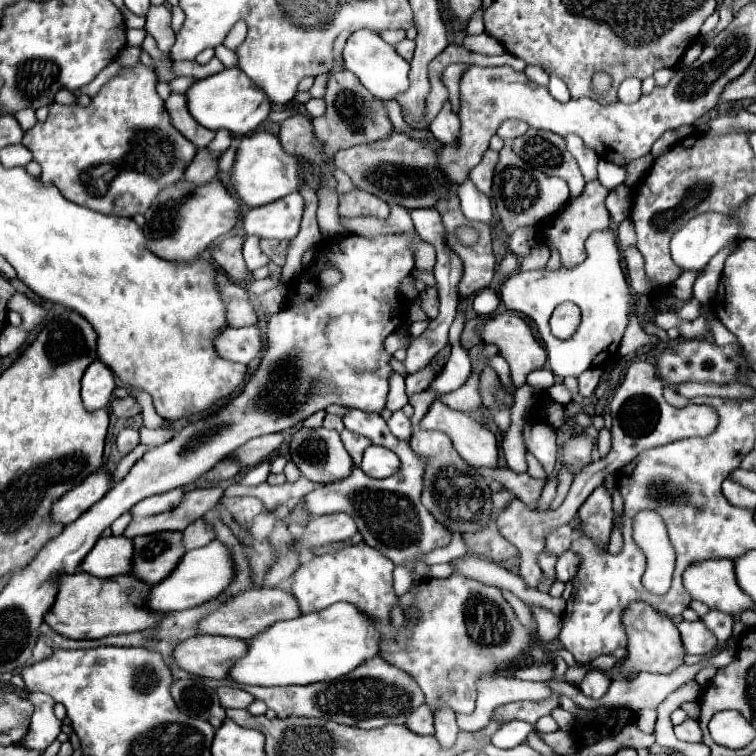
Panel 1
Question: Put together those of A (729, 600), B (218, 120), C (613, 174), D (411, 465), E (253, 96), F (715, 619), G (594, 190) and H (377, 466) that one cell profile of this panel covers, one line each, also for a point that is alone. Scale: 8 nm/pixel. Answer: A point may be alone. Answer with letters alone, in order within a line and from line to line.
A
B E
C
D
F
G
H

